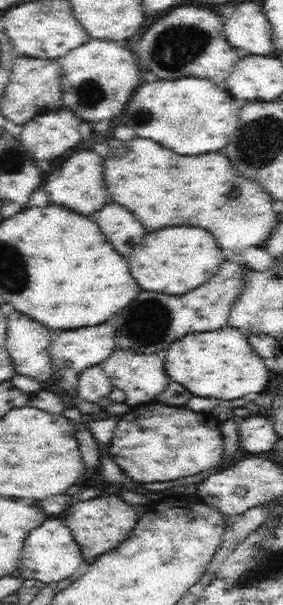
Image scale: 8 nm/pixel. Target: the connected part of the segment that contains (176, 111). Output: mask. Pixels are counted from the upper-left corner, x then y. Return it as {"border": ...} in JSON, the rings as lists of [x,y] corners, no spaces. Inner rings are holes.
{"border":[[[196,76],[144,82],[131,92],[129,98],[120,112],[122,124],[130,126],[136,136],[158,140],[182,154],[200,154],[200,150],[224,148],[238,126],[242,106],[232,96],[226,80],[216,83]]]}

